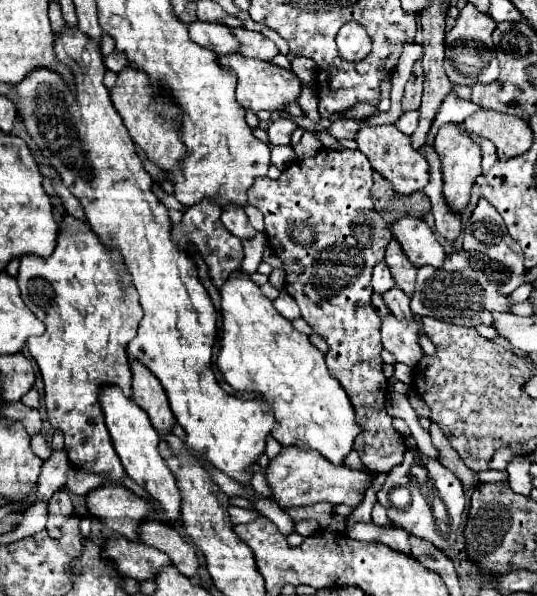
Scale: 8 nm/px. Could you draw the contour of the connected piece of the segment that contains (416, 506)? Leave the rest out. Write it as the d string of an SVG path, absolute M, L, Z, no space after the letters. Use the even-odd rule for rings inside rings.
M407 450L405 460L399 466L395 466L391 472L387 472L387 480L385 480L383 488L377 492L377 500L385 506L387 516L395 526L399 526L399 528L403 528L403 530L407 530L415 536L431 540L441 550L455 546L457 532L461 528L461 518L463 518L463 512L465 512L465 494L463 494L461 480L451 470L447 470L441 462L429 460L421 452ZM397 488L407 488L409 494L411 494L411 502L403 508L393 506L393 500L391 500L391 496ZM435 498L441 498L443 504L445 504L445 510L447 510L447 516L449 516L449 520L445 524L441 524L437 518L433 518L431 504L433 504Z

